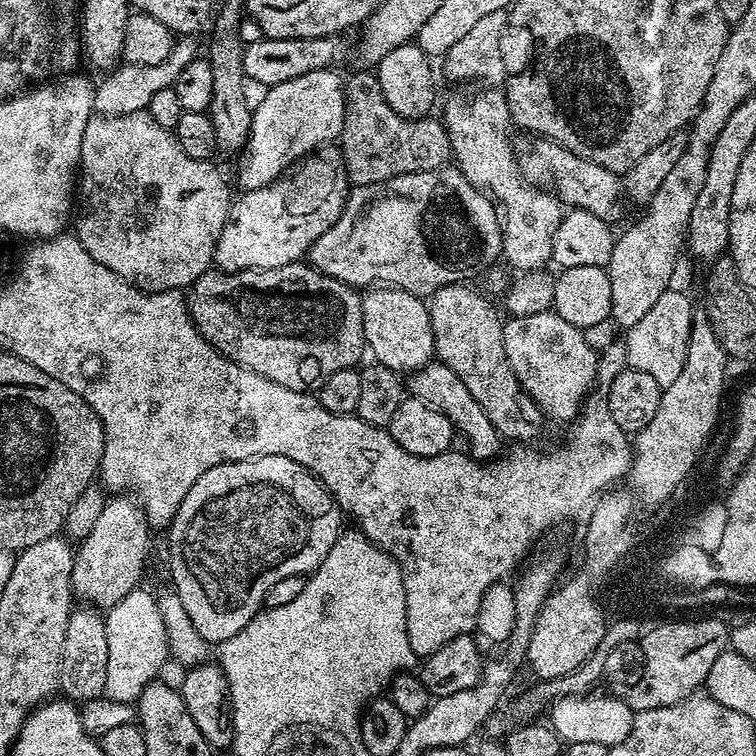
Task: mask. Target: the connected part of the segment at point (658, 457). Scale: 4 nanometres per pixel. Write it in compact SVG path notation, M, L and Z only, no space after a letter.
M703 310L693 311L688 353L682 374L678 374L678 378L674 378L674 382L670 382L661 391L654 418L650 418L647 427L634 436L636 449L632 452L630 479L635 484L640 484L641 492L644 492L648 500L660 500L676 484L676 480L692 462L704 433L711 428L716 401L726 396L726 392L720 388L723 351L723 346L710 326L708 315Z

